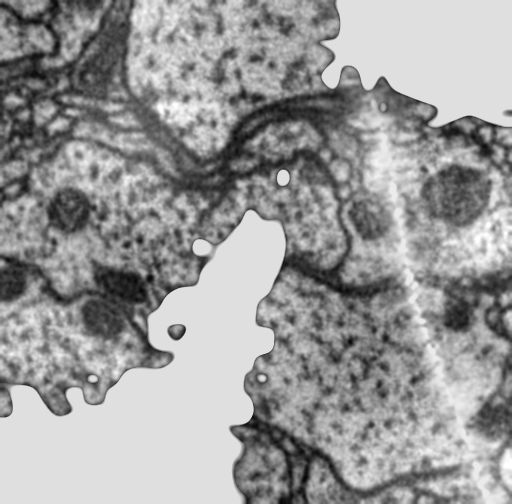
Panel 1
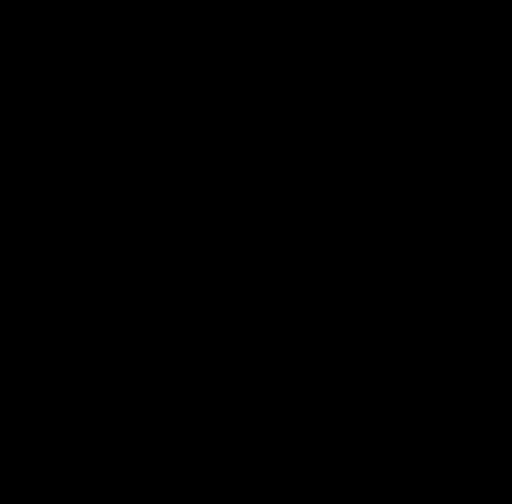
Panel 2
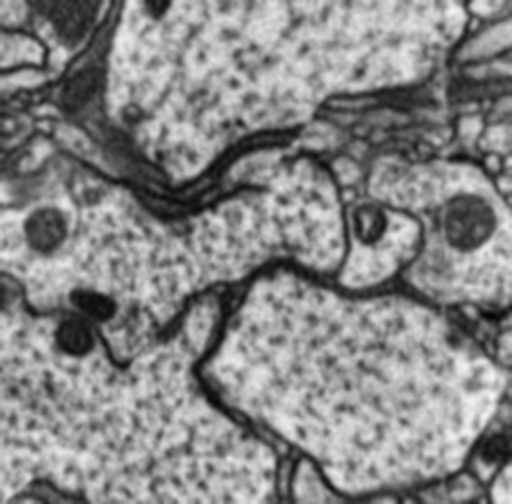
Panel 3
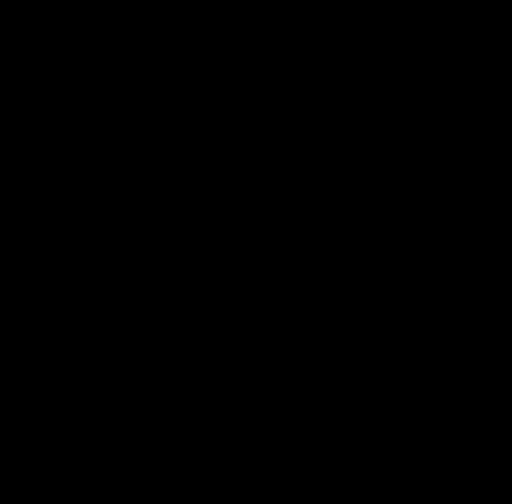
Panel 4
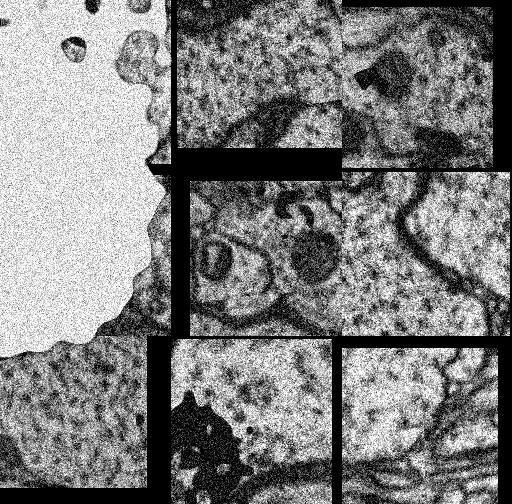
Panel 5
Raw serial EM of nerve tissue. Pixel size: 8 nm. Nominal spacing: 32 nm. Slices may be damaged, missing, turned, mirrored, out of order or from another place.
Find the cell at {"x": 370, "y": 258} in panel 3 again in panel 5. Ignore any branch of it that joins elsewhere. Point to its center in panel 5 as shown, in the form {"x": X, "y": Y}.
{"x": 229, "y": 276}

